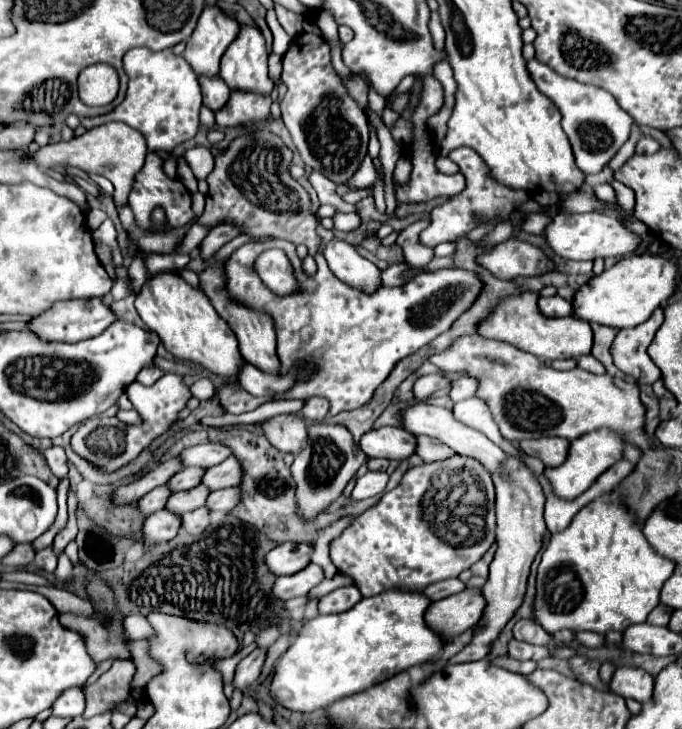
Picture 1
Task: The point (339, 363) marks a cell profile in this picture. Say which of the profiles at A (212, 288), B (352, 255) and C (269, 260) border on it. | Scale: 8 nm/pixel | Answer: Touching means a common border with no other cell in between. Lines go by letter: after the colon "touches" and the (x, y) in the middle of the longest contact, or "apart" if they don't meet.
A: touches (255, 310)
B: touches (345, 282)
C: touches (290, 265)

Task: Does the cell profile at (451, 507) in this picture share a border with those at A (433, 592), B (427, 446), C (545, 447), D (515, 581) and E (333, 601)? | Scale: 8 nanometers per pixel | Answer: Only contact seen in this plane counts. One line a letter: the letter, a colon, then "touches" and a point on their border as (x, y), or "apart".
A: touches (437, 581)
B: touches (439, 460)
C: apart
D: touches (494, 507)
E: touches (359, 590)

